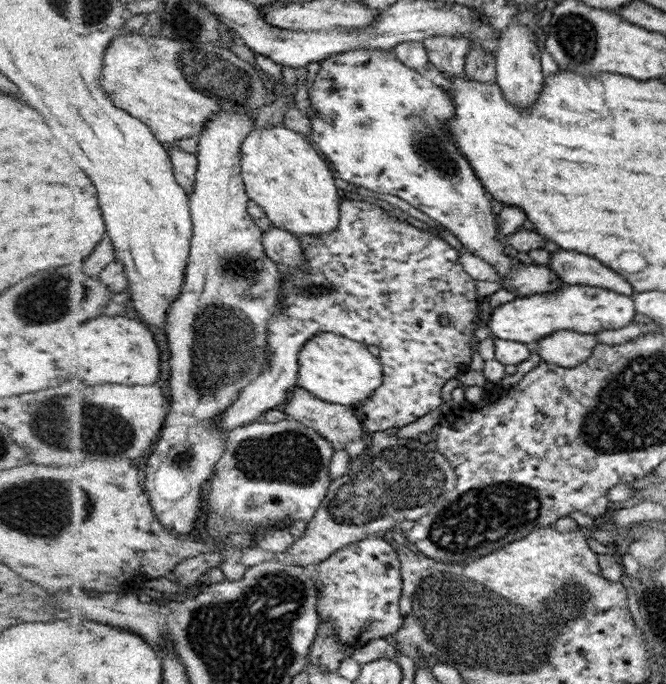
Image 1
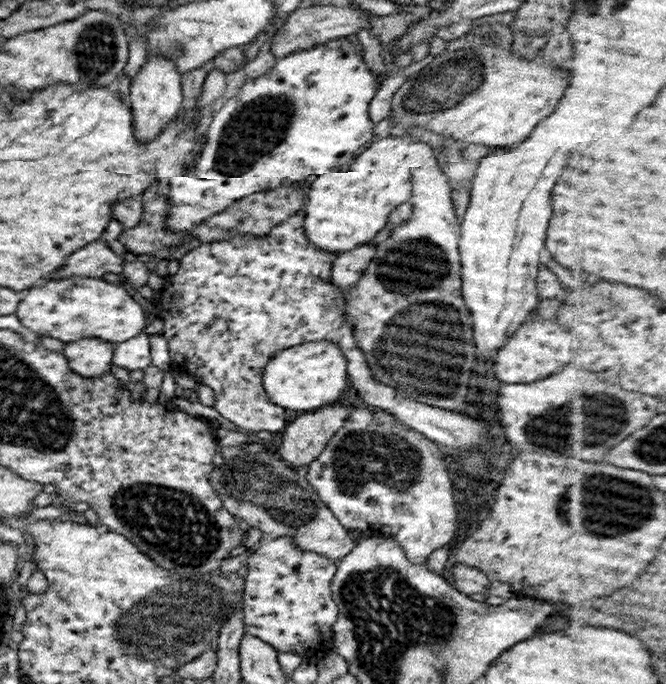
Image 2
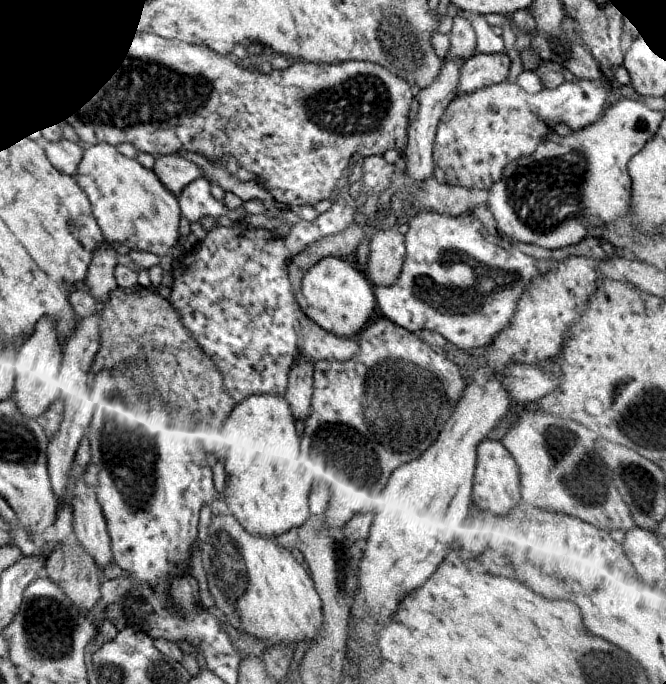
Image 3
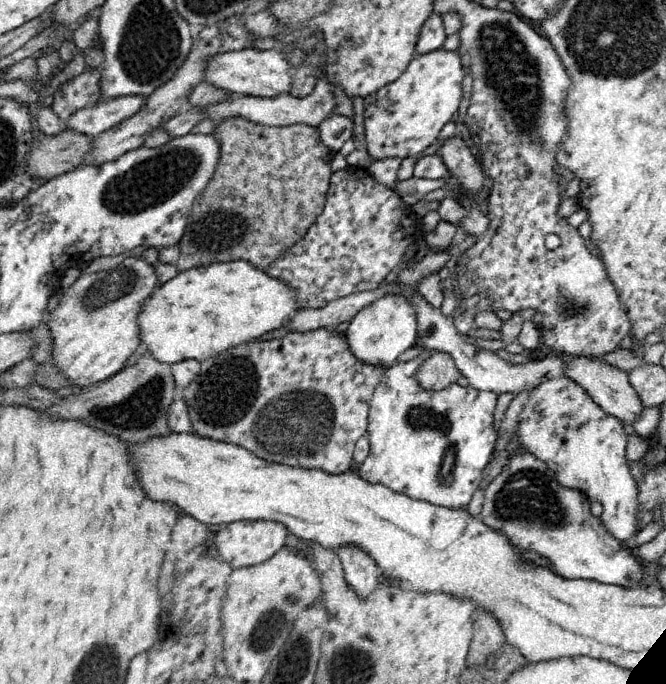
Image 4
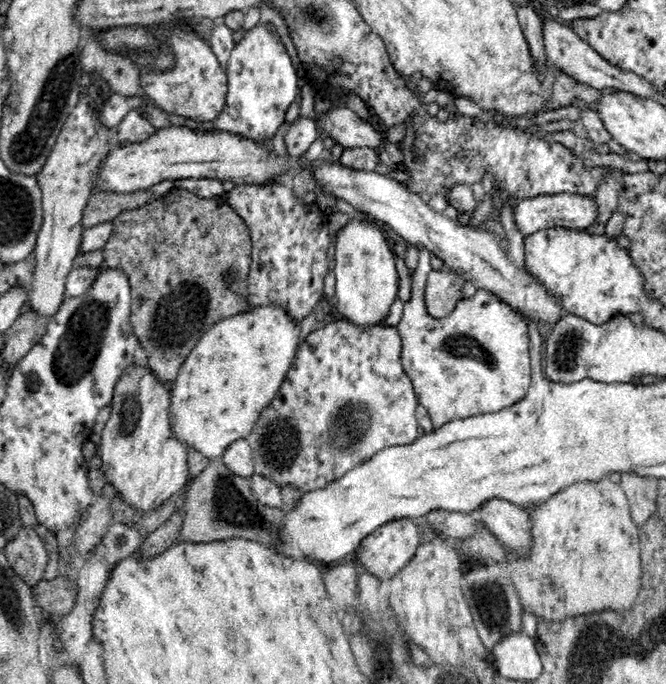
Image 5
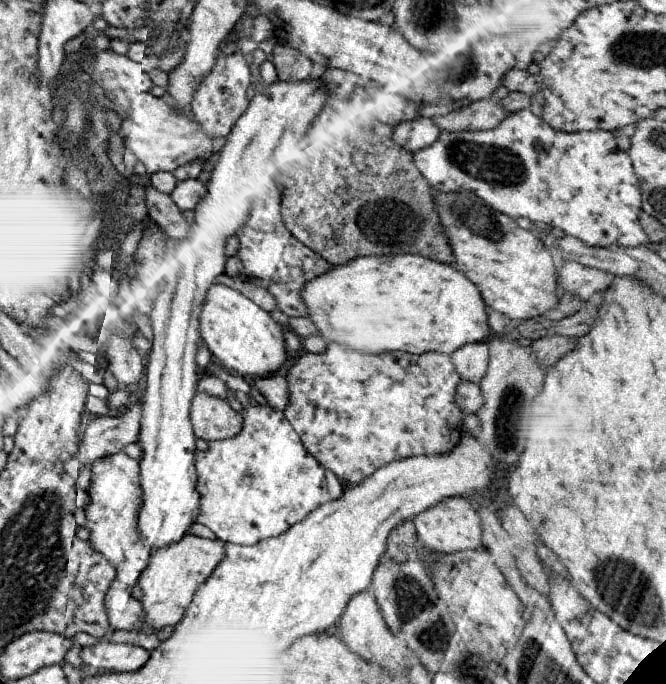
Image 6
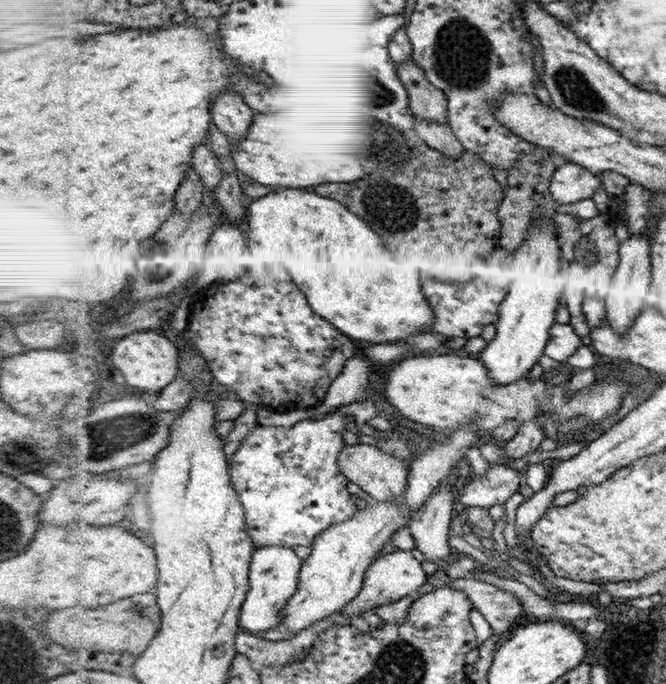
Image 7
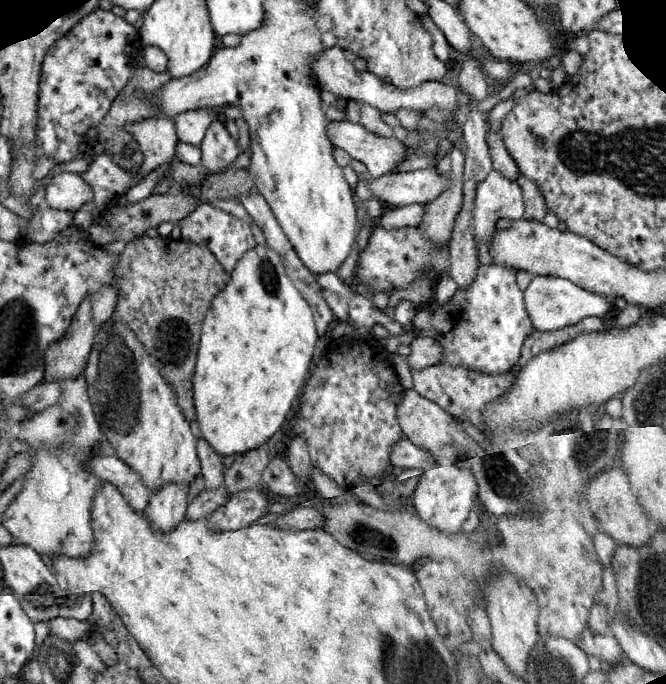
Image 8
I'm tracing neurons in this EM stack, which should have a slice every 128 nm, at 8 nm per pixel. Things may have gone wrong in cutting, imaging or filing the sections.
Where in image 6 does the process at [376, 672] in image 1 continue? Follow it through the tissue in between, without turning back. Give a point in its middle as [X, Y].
[103, 436]

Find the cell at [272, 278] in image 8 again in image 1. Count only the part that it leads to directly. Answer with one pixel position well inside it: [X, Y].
[284, 173]

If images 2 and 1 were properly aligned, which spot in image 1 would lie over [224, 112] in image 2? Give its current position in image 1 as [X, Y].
[455, 112]

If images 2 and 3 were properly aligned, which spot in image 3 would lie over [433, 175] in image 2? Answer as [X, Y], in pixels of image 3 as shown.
[309, 544]

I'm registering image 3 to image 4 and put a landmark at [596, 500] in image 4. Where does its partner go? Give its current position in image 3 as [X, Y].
[554, 133]

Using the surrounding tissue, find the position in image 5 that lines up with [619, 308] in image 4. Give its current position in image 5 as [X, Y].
[540, 141]

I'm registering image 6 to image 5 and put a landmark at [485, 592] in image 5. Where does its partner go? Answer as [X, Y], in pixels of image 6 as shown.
[432, 633]

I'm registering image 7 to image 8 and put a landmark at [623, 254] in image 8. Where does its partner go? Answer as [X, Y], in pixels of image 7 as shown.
[292, 656]

